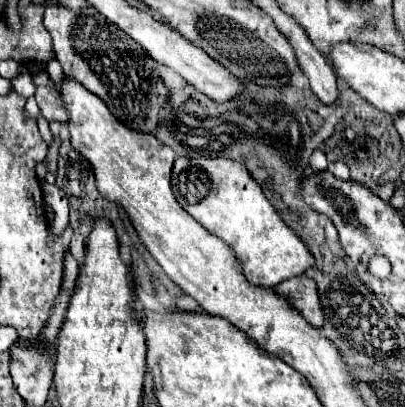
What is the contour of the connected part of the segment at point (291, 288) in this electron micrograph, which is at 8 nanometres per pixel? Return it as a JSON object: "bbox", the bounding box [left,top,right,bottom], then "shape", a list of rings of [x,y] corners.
{"bbox":[275,276,323,328],"shape":[[[295,276],[285,282],[281,282],[275,288],[281,296],[285,296],[299,312],[303,312],[305,320],[309,324],[321,328],[323,326],[323,306],[319,299],[319,293],[315,280],[307,276]]]}

